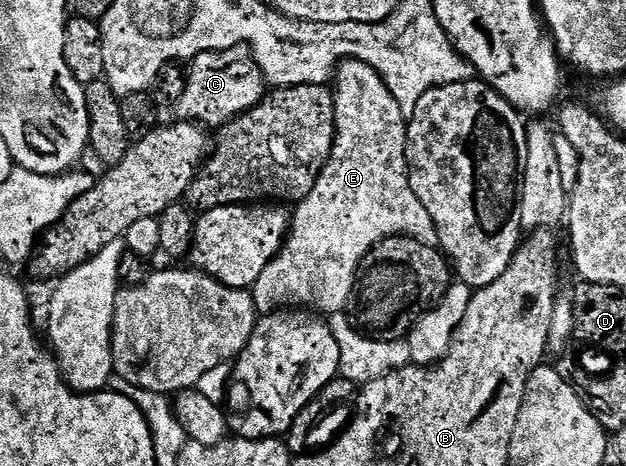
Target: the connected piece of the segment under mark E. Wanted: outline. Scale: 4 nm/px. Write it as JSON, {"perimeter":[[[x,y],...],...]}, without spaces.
{"perimeter":[[[347,59],[334,75],[334,97],[336,143],[332,155],[310,196],[295,207],[289,234],[275,260],[258,276],[254,294],[261,311],[311,308],[336,314],[353,301],[362,263],[378,243],[401,236],[424,240],[427,234],[437,233],[408,175],[406,115],[383,76],[366,62]]]}

